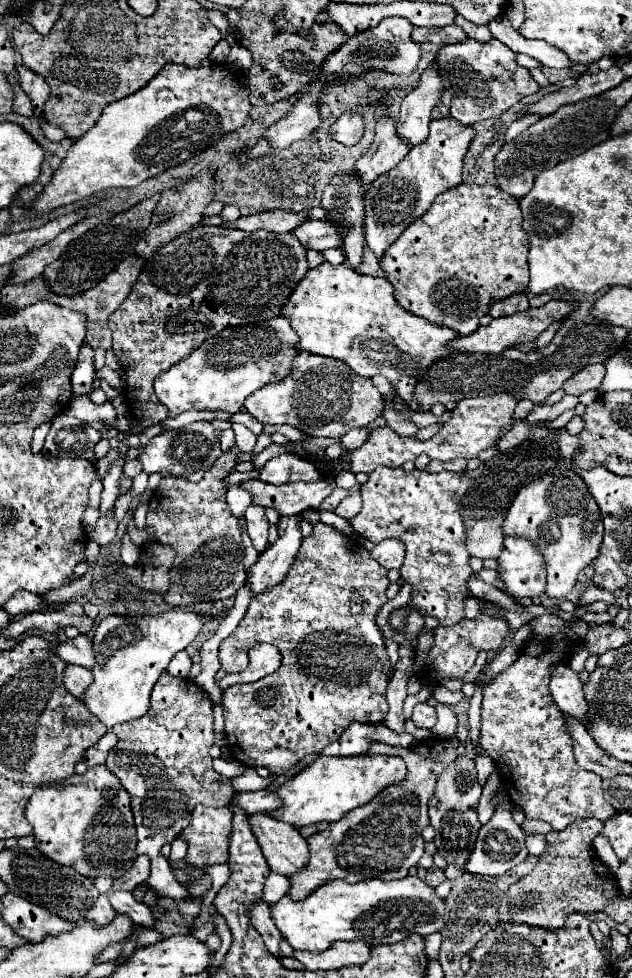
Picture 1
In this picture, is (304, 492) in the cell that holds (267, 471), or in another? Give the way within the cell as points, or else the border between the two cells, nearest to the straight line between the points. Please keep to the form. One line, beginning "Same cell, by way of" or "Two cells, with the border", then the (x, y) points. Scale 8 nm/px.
Two cells, with the border (260, 480), (263, 481), (263, 483), (270, 483), (273, 485), (285, 485), (285, 483), (301, 481), (313, 482), (324, 478)

